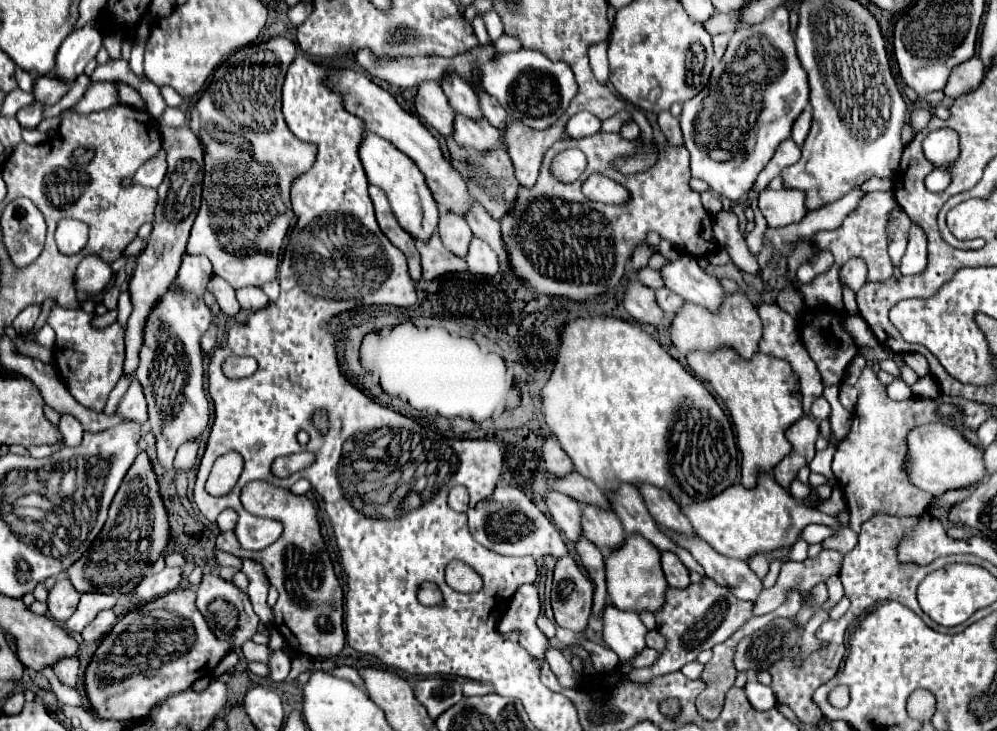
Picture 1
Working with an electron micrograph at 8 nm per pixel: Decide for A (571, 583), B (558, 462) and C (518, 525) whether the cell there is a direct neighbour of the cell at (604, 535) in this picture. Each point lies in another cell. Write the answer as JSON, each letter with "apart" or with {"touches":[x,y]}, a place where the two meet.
{"A":"apart","B":"apart","C":"apart"}

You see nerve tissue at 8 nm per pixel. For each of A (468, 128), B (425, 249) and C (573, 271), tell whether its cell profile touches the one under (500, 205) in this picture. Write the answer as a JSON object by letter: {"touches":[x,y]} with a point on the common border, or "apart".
{"A":{"touches":[473,149]},"B":"apart","C":{"touches":[512,205]}}

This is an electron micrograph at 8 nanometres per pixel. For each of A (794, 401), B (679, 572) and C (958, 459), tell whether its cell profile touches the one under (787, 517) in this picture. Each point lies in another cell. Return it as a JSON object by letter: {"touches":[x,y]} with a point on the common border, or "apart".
{"A":{"touches":[755,480]},"B":"apart","C":"apart"}

